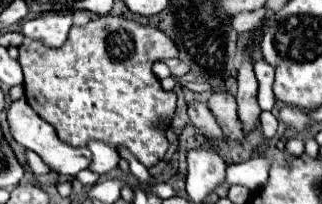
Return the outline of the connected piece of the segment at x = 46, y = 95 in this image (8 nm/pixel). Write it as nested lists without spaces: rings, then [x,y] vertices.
[[[99,16],[85,26],[73,26],[69,30],[65,46],[57,50],[45,50],[41,42],[23,42],[19,48],[19,64],[25,74],[25,98],[35,108],[35,112],[49,122],[63,142],[71,146],[85,146],[89,138],[109,142],[113,146],[127,146],[135,158],[151,168],[167,152],[165,126],[157,126],[161,118],[171,118],[175,112],[173,92],[165,92],[151,72],[155,60],[177,58],[177,48],[173,40],[155,26],[143,26],[135,20],[123,16]]]

